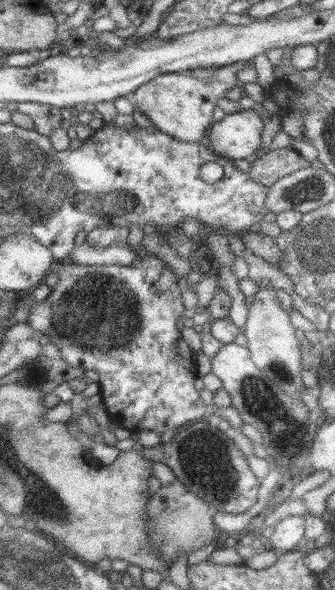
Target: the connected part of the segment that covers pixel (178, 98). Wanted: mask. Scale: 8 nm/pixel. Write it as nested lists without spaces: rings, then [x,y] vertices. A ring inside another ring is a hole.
[[[248,61],[216,68],[208,79],[196,79],[188,72],[159,75],[124,98],[132,104],[133,109],[148,118],[150,125],[159,132],[180,142],[205,143],[206,133],[214,124],[212,111],[217,107],[217,100],[224,98],[230,88],[237,86],[235,75],[246,65]]]

